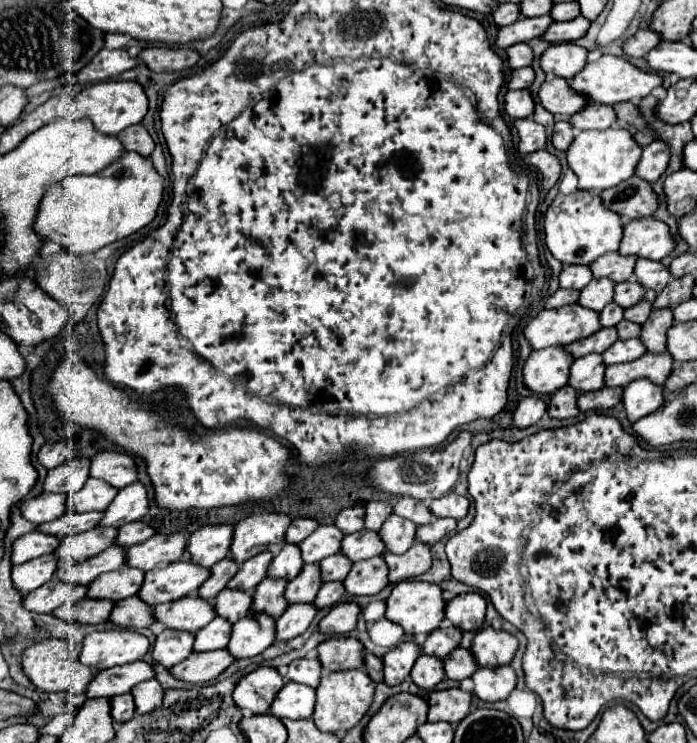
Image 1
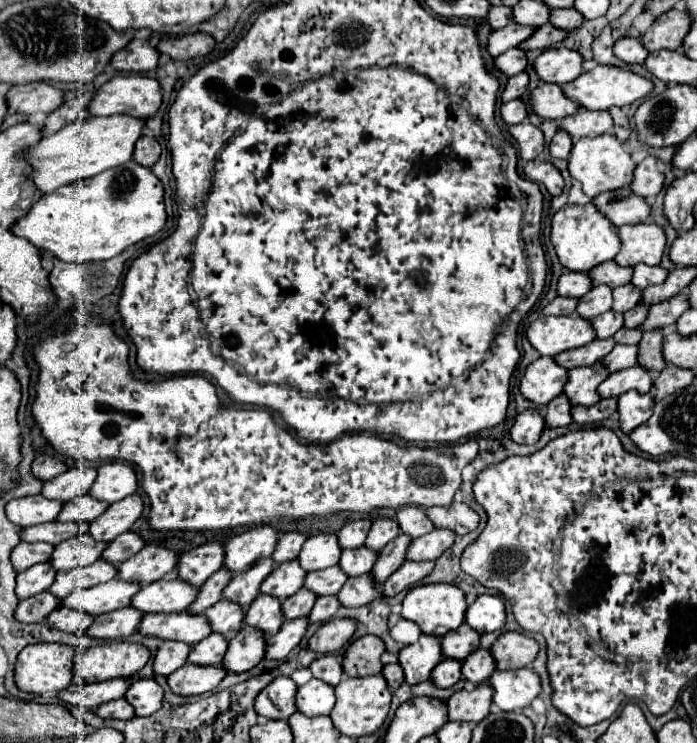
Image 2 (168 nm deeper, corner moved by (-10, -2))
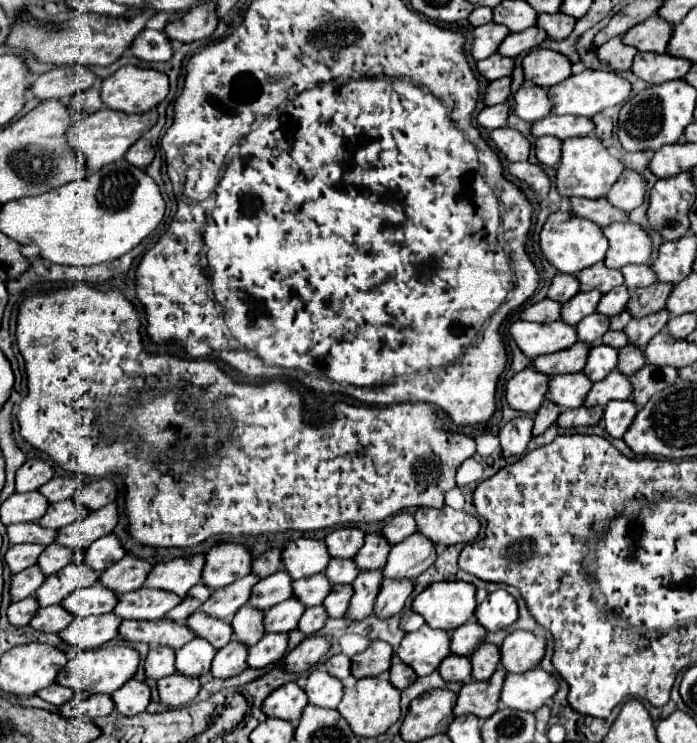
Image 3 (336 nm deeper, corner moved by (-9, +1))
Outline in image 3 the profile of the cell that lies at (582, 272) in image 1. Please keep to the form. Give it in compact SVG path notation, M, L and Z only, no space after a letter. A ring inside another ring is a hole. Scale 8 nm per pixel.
M556 274L552 278L552 284L548 288L548 298L550 300L556 300L556 302L568 302L574 294L578 294L580 290L580 284L578 284L578 278L570 276L570 274Z

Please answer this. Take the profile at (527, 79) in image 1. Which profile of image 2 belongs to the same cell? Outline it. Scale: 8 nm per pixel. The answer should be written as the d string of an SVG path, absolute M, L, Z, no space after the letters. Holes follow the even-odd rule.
M525 71L519 73L519 75L515 75L515 77L509 77L509 81L507 81L507 85L505 85L505 91L503 91L501 99L503 99L503 101L519 99L519 97L525 93L527 85L529 85L529 75L527 75Z

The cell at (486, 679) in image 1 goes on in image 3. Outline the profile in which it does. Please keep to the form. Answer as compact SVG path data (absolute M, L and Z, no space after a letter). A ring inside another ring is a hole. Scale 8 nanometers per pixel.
M532 668L524 674L506 674L502 702L510 708L536 712L558 692L558 680L546 670Z

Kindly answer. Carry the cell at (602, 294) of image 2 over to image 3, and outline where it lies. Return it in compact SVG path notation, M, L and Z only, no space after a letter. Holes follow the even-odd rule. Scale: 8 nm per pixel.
M578 292L578 296L570 298L564 306L562 306L562 322L576 326L584 316L590 316L596 312L598 300L600 300L600 292Z

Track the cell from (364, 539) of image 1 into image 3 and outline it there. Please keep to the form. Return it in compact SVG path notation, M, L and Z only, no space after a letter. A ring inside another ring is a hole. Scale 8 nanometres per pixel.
M330 560L326 566L326 578L332 584L352 584L358 572L354 572L354 560Z

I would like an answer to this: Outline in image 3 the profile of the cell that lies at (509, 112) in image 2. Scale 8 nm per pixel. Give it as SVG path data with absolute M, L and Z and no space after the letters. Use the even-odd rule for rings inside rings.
M496 104L496 106L490 106L490 108L484 108L478 118L476 118L476 124L486 128L486 130L496 130L496 128L502 128L506 126L506 120L508 120L508 104Z

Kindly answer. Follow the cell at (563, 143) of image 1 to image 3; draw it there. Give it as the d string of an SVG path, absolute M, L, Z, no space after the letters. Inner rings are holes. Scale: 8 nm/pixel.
M542 136L536 140L536 158L540 164L544 166L556 166L560 160L560 150L562 150L562 142L554 140L550 136Z

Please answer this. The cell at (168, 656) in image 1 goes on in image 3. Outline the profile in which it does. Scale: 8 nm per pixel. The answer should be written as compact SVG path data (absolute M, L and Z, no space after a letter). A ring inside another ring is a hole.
M150 648L148 658L144 662L144 674L146 678L166 678L170 674L174 674L174 650L172 648Z

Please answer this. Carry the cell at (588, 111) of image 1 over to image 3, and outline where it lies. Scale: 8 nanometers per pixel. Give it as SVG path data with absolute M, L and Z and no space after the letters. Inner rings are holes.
M546 116L542 120L536 120L530 128L532 136L554 136L558 140L576 138L576 136L592 136L594 134L594 122L580 118L580 116Z

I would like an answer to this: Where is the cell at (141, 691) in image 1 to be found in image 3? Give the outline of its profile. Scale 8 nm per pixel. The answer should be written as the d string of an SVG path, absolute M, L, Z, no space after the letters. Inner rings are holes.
M132 678L118 692L114 692L112 702L114 702L114 712L122 716L140 714L150 704L150 688L144 682Z

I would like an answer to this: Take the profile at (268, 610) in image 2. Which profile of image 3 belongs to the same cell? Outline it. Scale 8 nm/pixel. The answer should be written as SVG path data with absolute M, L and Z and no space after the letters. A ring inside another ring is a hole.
M248 604L232 618L232 630L234 638L246 646L254 646L264 636L264 624L262 624L264 612L258 608L250 608Z

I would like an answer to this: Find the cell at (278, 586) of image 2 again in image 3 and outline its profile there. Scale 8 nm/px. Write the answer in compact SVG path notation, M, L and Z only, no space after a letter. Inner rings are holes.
M278 570L276 574L268 576L266 580L256 582L248 604L258 610L268 610L288 598L292 598L292 580L290 576L286 576L286 572Z

